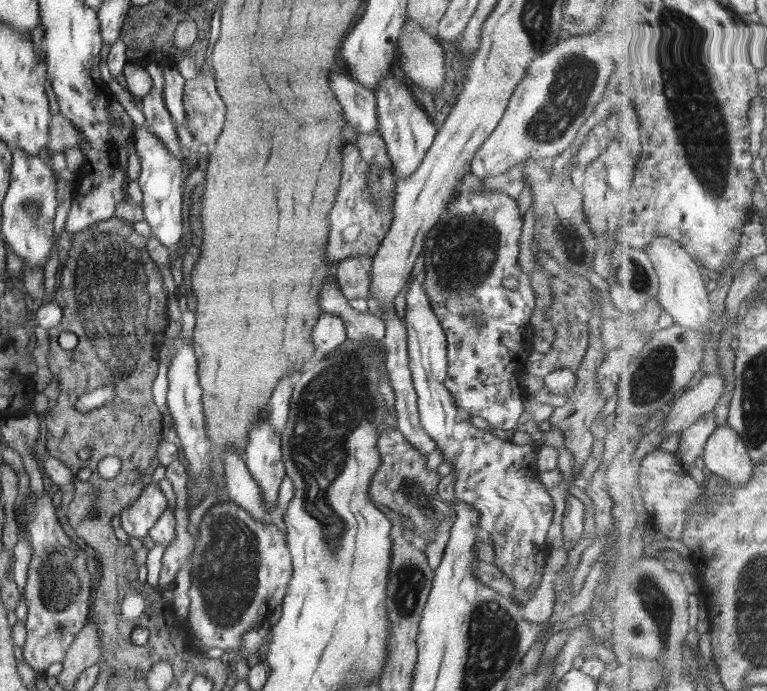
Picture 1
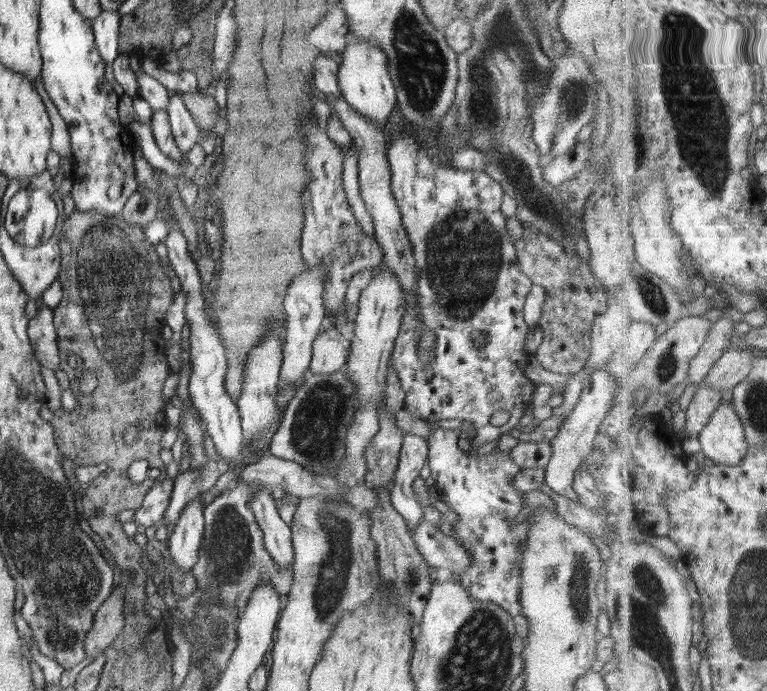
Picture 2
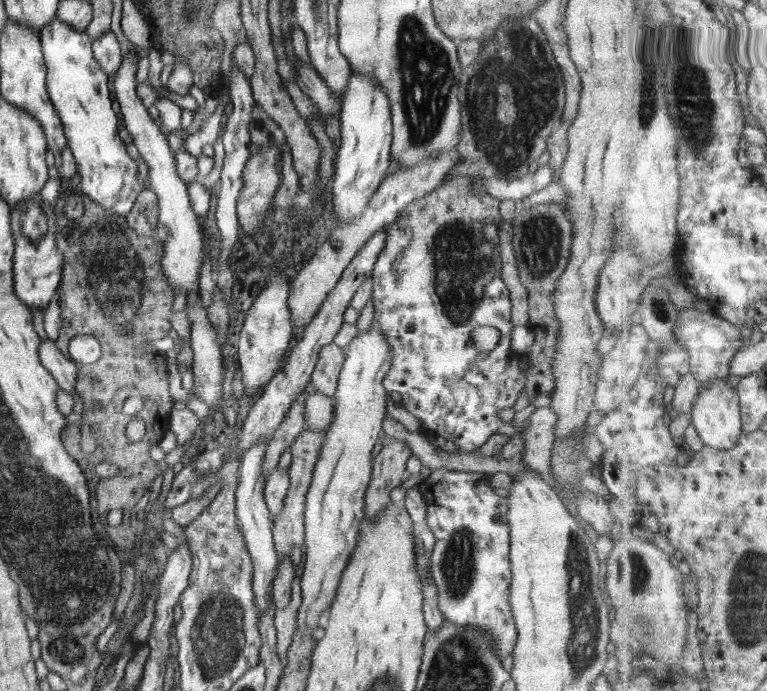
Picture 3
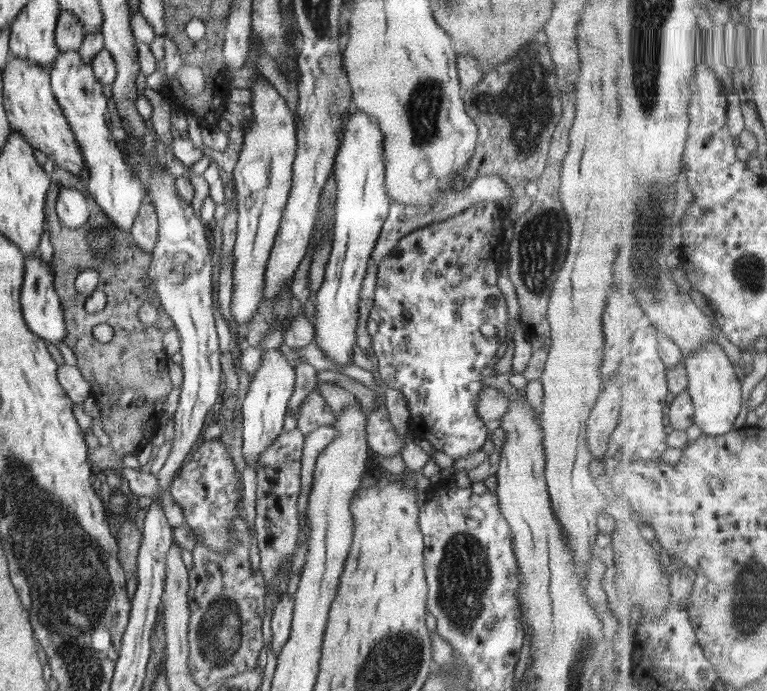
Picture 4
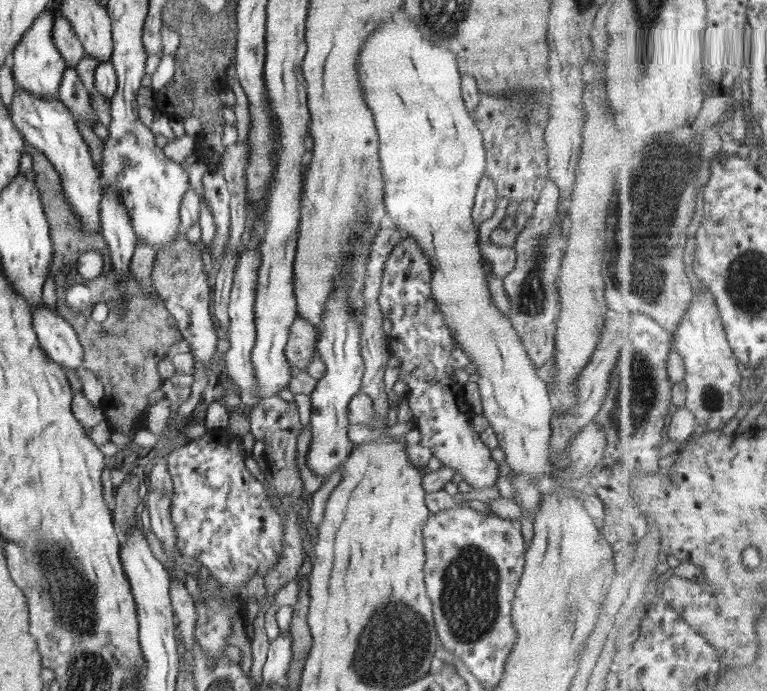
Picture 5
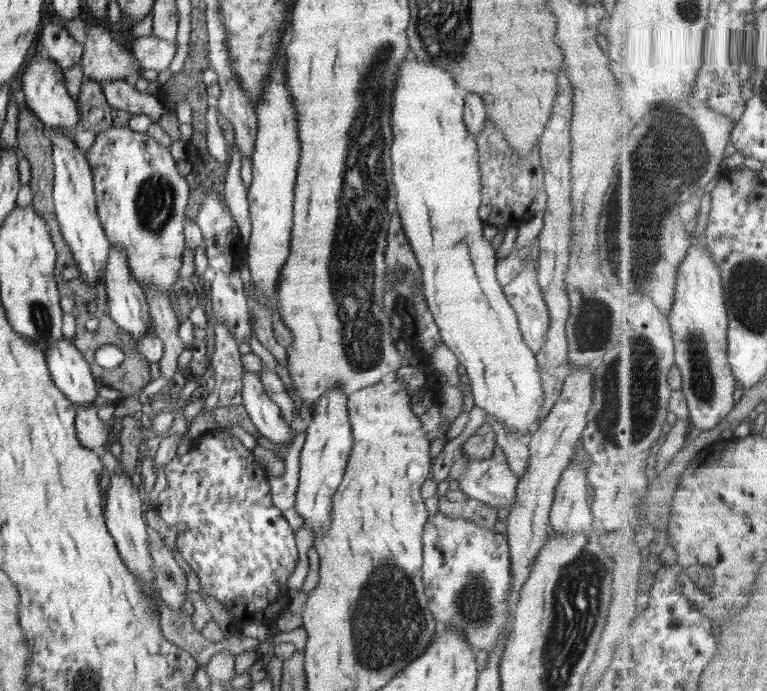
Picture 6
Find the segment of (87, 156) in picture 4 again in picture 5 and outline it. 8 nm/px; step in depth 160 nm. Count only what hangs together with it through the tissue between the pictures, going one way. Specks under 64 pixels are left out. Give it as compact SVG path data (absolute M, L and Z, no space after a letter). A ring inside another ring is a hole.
M66 67L66 72L62 76L62 84L58 88L58 99L68 107L75 120L86 120L91 125L97 122L90 94L84 88L75 67ZM112 189L103 192L100 204L100 232L108 243L117 283L121 283L130 274L138 238L123 200Z

